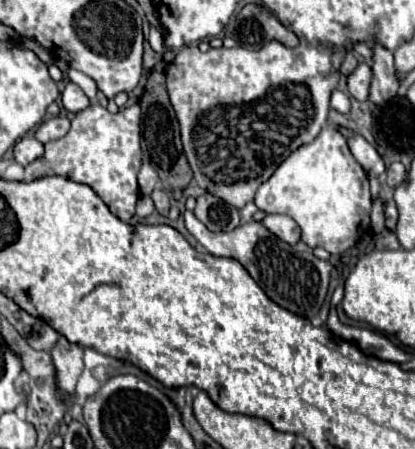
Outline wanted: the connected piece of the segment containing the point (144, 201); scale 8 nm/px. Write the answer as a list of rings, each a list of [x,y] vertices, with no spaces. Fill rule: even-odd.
[[[142,195],[142,197],[138,199],[138,205],[136,205],[136,215],[138,215],[138,217],[148,217],[152,211],[154,211],[152,199],[150,199],[148,195]]]

